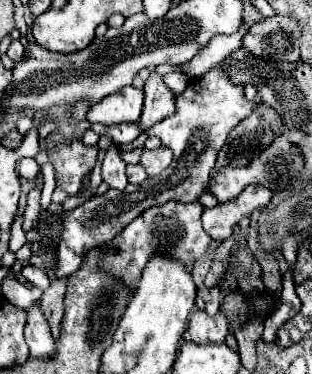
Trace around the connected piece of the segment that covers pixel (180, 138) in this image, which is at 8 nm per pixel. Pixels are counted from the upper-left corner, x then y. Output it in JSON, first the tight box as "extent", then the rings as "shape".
{"extent":[51,65,261,279],"shape":[[[215,65],[203,77],[191,81],[185,93],[177,97],[175,115],[155,123],[147,131],[149,137],[159,137],[165,147],[173,149],[171,165],[159,177],[149,177],[147,181],[143,181],[143,185],[127,185],[123,193],[109,189],[105,195],[93,195],[83,205],[67,211],[61,227],[61,239],[57,243],[57,261],[51,269],[51,275],[57,279],[69,277],[75,269],[79,269],[83,257],[91,249],[99,247],[105,241],[111,241],[111,237],[121,233],[127,223],[131,223],[149,207],[163,205],[171,199],[199,201],[201,193],[207,191],[207,177],[215,165],[219,149],[225,145],[227,135],[259,105],[261,101],[249,101],[245,97],[245,87],[231,83],[227,73],[219,65]]]}

